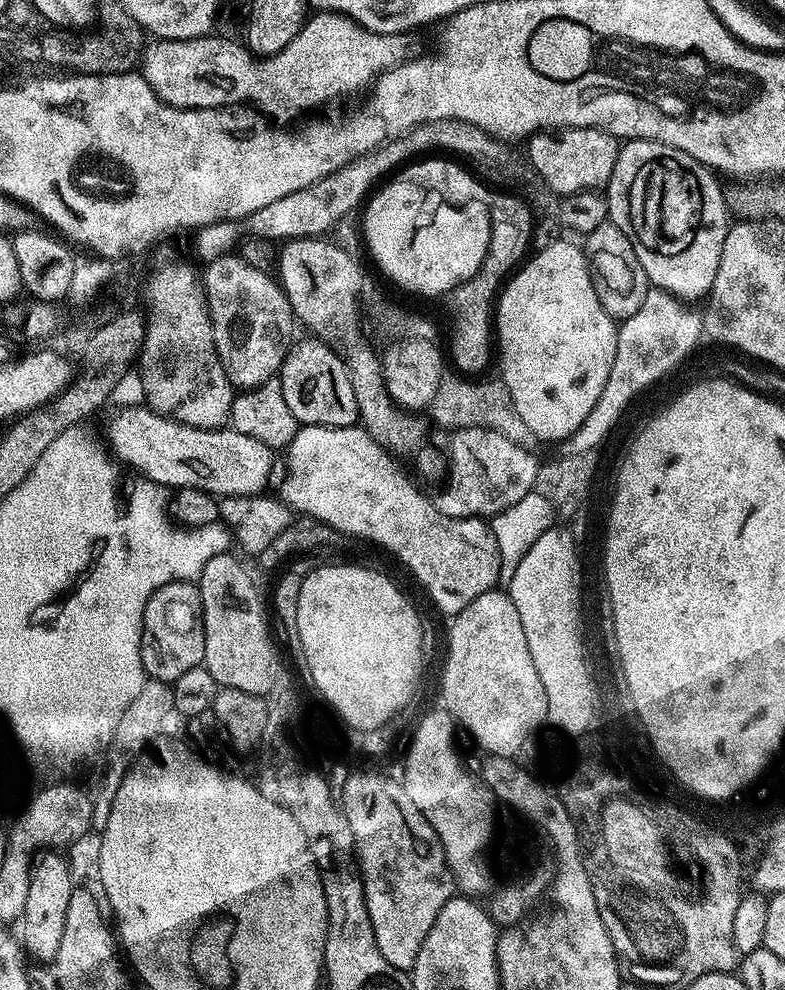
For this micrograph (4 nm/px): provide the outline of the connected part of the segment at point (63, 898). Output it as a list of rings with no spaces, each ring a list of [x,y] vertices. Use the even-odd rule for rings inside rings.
[[[45,853],[33,867],[26,904],[20,919],[22,934],[20,941],[23,951],[40,964],[50,964],[56,959],[62,944],[63,927],[66,926],[67,903],[74,885],[71,882],[67,859],[59,853]],[[60,856],[60,857],[59,857]]]

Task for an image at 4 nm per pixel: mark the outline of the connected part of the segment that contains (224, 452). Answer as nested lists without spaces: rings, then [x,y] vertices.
[[[141,406],[141,408],[128,408],[113,420],[112,444],[110,443],[110,448],[117,461],[120,461],[123,465],[127,466],[127,464],[130,464],[132,466],[131,471],[133,473],[141,474],[147,477],[148,480],[153,480],[154,482],[163,484],[165,489],[168,490],[193,488],[194,490],[208,492],[217,498],[223,498],[226,496],[259,496],[265,491],[265,489],[267,489],[264,487],[267,486],[268,479],[272,476],[272,456],[274,456],[274,449],[270,446],[266,446],[262,442],[257,442],[254,438],[246,438],[246,434],[238,434],[233,428],[231,428],[231,426],[225,426],[222,428],[195,428],[194,426],[179,424],[176,420],[169,420],[166,416],[160,416],[147,406]]]

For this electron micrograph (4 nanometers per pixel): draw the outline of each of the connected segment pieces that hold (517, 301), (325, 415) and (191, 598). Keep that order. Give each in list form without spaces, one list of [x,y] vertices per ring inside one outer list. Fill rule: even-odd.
[[[556,240],[553,244],[546,245],[532,261],[530,260],[503,285],[498,296],[498,303],[494,308],[494,332],[498,337],[498,360],[500,356],[500,368],[504,371],[502,381],[508,387],[518,417],[522,418],[539,441],[562,442],[574,435],[582,426],[582,422],[586,421],[587,415],[590,414],[590,410],[593,410],[597,401],[597,392],[606,386],[606,380],[610,374],[612,362],[614,362],[618,324],[606,314],[606,310],[602,310],[602,302],[598,302],[592,282],[592,271],[588,269],[588,258],[579,243],[571,244],[568,240]]]
[[[315,338],[307,339],[297,339],[293,343],[278,373],[282,394],[290,406],[290,414],[294,414],[294,418],[299,420],[301,425],[353,427],[359,421],[360,415],[343,360],[330,345]]]
[[[175,580],[158,590],[146,602],[140,653],[145,677],[173,684],[186,670],[194,670],[204,663],[206,634],[202,614],[202,594],[191,580]]]

